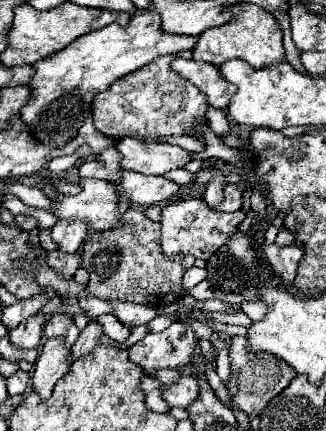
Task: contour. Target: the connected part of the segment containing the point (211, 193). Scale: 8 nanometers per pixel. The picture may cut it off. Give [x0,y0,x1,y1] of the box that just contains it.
[204,170,226,208]

